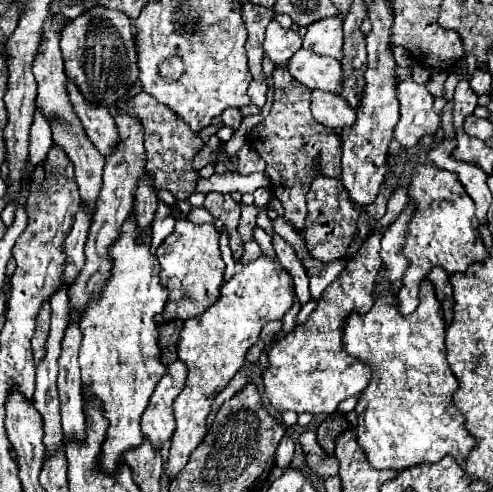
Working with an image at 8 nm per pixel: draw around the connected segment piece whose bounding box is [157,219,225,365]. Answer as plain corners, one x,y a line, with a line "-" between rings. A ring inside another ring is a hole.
179,219
175,231
157,249
157,261
161,265
160,280
169,292
169,301
161,319
169,321
159,327
161,333
161,363
169,365
177,361
177,341
183,323
187,319
199,317
221,297
225,263
219,251
220,233
213,224
195,225
187,219
-
179,279
179,283
175,283
-
181,319
181,321
175,321

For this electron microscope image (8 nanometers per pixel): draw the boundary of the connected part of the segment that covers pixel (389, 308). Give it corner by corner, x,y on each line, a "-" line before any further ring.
379,279
377,285
381,293
375,295
373,309
365,315
353,313
343,329
345,351
361,359
373,371
373,379
369,381
369,387
361,393
359,403
355,407
355,413
359,415
359,423
355,425
359,445
363,447
373,469
403,471
421,463
437,463
445,455
451,455
459,463
463,463
469,451
475,449
477,439
469,435
469,431
465,429
463,413
453,405
453,393
459,387
459,381
449,369
445,357
447,347
445,347
443,309
433,293
433,285
429,285
429,281
421,283
421,293
419,293
421,305
409,317
403,317
397,311
395,301
389,293
389,283
385,279

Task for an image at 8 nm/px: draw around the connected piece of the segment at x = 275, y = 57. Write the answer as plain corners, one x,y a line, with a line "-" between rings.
275,19
267,25
267,35
265,35
265,53
269,55
269,59
275,65
281,65
283,61
287,61
289,57
293,57
293,53
297,53
297,49
301,47
301,37
297,33
293,33
291,29
285,31

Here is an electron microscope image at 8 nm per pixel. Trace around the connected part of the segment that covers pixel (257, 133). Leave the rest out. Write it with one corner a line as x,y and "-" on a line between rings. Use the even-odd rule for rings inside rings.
277,67
273,71
273,87
275,87
275,103
271,113
263,123
251,129
249,145
259,153
259,157
267,163
265,175
271,181
273,197
277,197
285,207
285,219
293,225
297,233
305,229
305,193
315,177
325,175
333,179
341,179
341,137
339,133
325,129
311,115
311,91
295,81
289,71

